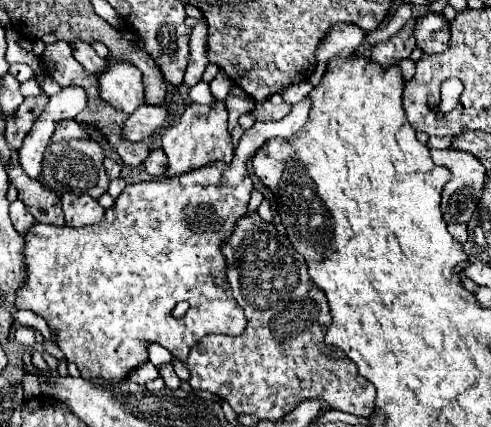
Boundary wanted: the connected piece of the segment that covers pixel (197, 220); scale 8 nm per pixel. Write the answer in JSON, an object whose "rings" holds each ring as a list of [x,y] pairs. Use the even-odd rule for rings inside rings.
{"rings":[[[304,98],[294,104],[286,118],[276,122],[256,122],[242,134],[230,164],[218,160],[174,178],[128,184],[116,198],[116,204],[106,212],[106,218],[96,226],[68,228],[34,224],[32,232],[24,238],[28,284],[20,290],[16,308],[30,310],[46,320],[50,330],[56,334],[66,360],[78,366],[84,380],[124,380],[134,368],[148,362],[148,344],[152,342],[170,350],[176,360],[186,362],[190,348],[206,334],[240,336],[246,328],[246,316],[234,300],[226,280],[226,258],[222,254],[222,246],[224,240],[230,240],[236,220],[242,218],[248,208],[252,178],[246,172],[246,162],[272,136],[288,138],[300,130],[308,120],[310,108],[312,102]],[[180,300],[186,300],[190,308],[182,318],[174,318],[170,312]]]}

